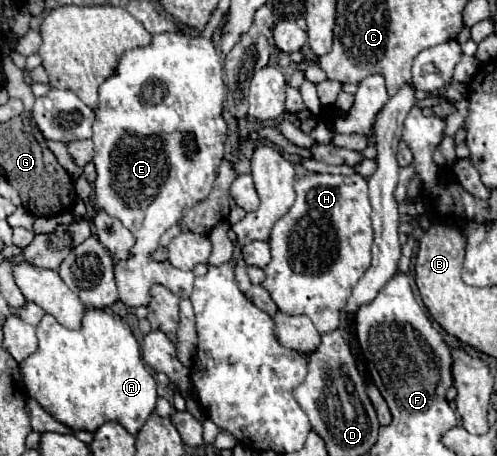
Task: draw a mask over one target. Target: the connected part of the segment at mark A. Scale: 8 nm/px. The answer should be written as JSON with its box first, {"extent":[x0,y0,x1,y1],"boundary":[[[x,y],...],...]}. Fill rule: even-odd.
{"extent":[20,307,156,435],"boundary":[[[84,307],[80,329],[66,329],[52,315],[44,315],[36,335],[40,343],[36,353],[20,363],[32,399],[74,431],[94,433],[106,421],[122,423],[132,435],[140,431],[156,407],[156,381],[140,357],[136,337],[116,313]]]}

